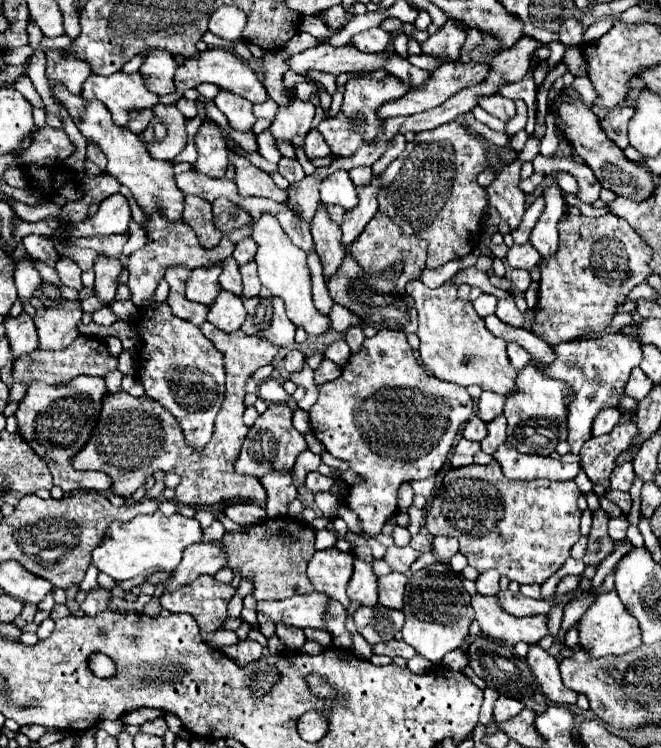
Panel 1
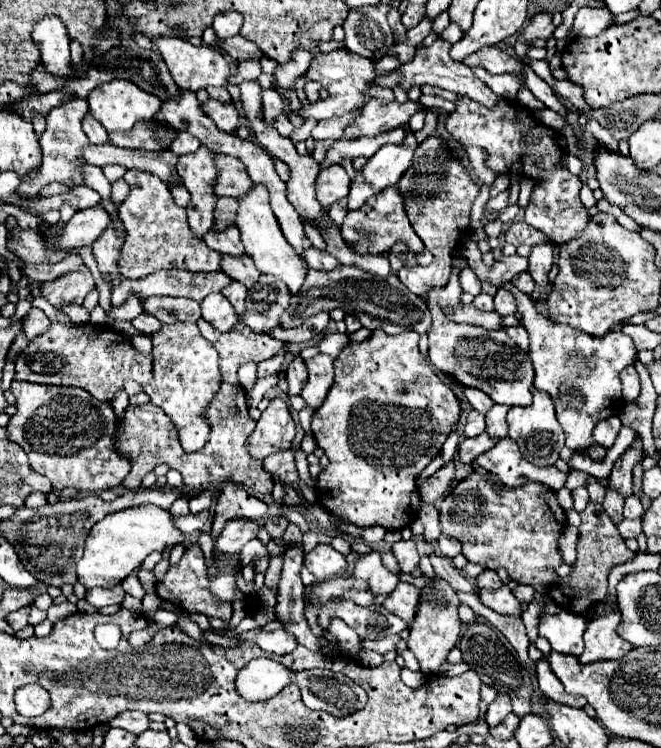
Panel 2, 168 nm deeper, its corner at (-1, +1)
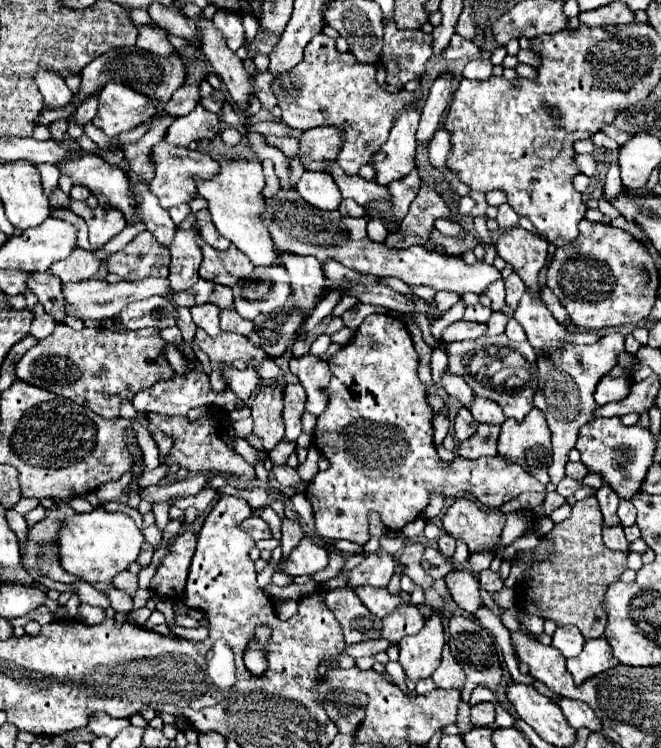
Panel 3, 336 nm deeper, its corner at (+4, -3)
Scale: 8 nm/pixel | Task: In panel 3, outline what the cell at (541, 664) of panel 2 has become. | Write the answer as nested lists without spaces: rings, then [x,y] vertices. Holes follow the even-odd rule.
[[[560,699],[558,705],[560,705],[564,717],[568,719],[568,725],[570,727],[574,727],[574,729],[586,727],[590,731],[600,731],[602,729],[600,719],[592,713],[592,709],[586,703],[572,701],[572,699]]]

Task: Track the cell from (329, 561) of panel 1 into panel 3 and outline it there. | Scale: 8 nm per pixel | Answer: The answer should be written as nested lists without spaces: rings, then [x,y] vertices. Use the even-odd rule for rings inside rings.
[[[304,537],[298,547],[278,563],[278,571],[286,575],[312,575],[322,571],[328,565],[328,551],[314,543],[310,537]]]

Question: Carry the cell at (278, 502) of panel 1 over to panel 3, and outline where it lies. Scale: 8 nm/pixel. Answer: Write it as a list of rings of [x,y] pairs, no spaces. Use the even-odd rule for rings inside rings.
[[[282,439],[282,441],[268,453],[268,457],[270,457],[270,461],[272,461],[274,465],[286,465],[286,461],[288,461],[288,457],[294,453],[294,449],[296,449],[296,443],[292,443],[292,441],[288,441],[288,439]]]

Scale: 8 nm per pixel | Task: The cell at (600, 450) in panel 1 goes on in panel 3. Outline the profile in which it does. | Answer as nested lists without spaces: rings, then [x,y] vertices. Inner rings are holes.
[[[569,461],[566,464],[565,469],[566,475],[576,480],[582,480],[588,474],[586,466],[580,461],[579,462]]]

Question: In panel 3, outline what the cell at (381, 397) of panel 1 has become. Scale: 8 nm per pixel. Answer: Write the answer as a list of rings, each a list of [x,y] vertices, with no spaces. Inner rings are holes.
[[[368,315],[368,317],[362,321],[362,325],[356,329],[352,341],[350,341],[348,345],[344,345],[334,357],[330,357],[328,365],[330,365],[330,371],[332,371],[332,381],[330,381],[330,385],[328,385],[328,397],[330,397],[330,401],[328,401],[326,411],[318,417],[318,425],[316,425],[316,431],[314,431],[312,437],[314,437],[314,443],[316,443],[318,451],[330,461],[330,467],[328,467],[326,471],[316,473],[314,479],[312,479],[312,481],[308,483],[308,487],[306,487],[306,499],[312,503],[312,509],[314,509],[316,535],[318,535],[324,543],[332,545],[332,543],[338,541],[338,539],[348,539],[348,541],[354,541],[354,543],[358,543],[360,547],[364,547],[364,545],[368,543],[368,539],[370,539],[370,533],[368,533],[368,513],[370,513],[370,511],[380,513],[382,523],[386,525],[386,529],[390,529],[390,531],[400,531],[404,525],[408,525],[410,521],[414,521],[416,517],[422,515],[422,511],[424,511],[424,509],[428,507],[428,503],[430,503],[430,495],[432,495],[432,493],[440,493],[440,495],[446,497],[446,499],[450,499],[450,497],[460,497],[460,495],[472,495],[484,509],[498,509],[498,507],[502,507],[504,503],[508,503],[510,499],[518,497],[518,495],[524,493],[524,491],[544,491],[544,489],[546,489],[540,481],[536,481],[532,475],[528,475],[522,467],[508,465],[500,455],[494,457],[480,457],[480,459],[476,460],[456,457],[456,459],[450,461],[450,463],[446,463],[446,461],[442,461],[442,459],[438,457],[436,447],[434,447],[434,439],[432,439],[432,435],[434,435],[434,431],[432,431],[432,417],[434,417],[434,413],[432,413],[432,409],[430,409],[428,403],[426,403],[426,387],[420,383],[418,371],[416,371],[416,369],[418,369],[418,353],[416,353],[416,349],[414,349],[414,343],[412,343],[410,333],[408,333],[408,329],[406,329],[406,325],[404,325],[402,319],[390,317],[390,315]]]

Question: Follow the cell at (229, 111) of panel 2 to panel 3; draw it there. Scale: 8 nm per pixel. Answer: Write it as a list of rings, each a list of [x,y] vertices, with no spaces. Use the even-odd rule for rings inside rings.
[[[196,105],[194,111],[190,111],[184,117],[178,117],[166,131],[164,141],[168,141],[174,147],[188,147],[190,143],[196,143],[200,139],[214,139],[220,131],[220,121],[216,113],[210,113],[202,105]]]

